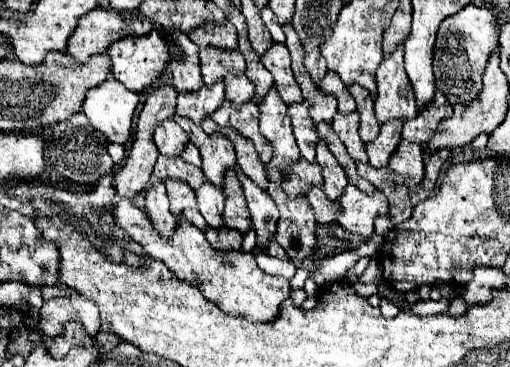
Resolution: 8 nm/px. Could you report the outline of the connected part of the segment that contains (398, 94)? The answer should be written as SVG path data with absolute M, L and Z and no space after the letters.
M399 46L397 52L385 56L377 70L375 116L379 124L385 124L393 118L409 120L417 116L411 82L407 80L403 68L403 46Z

